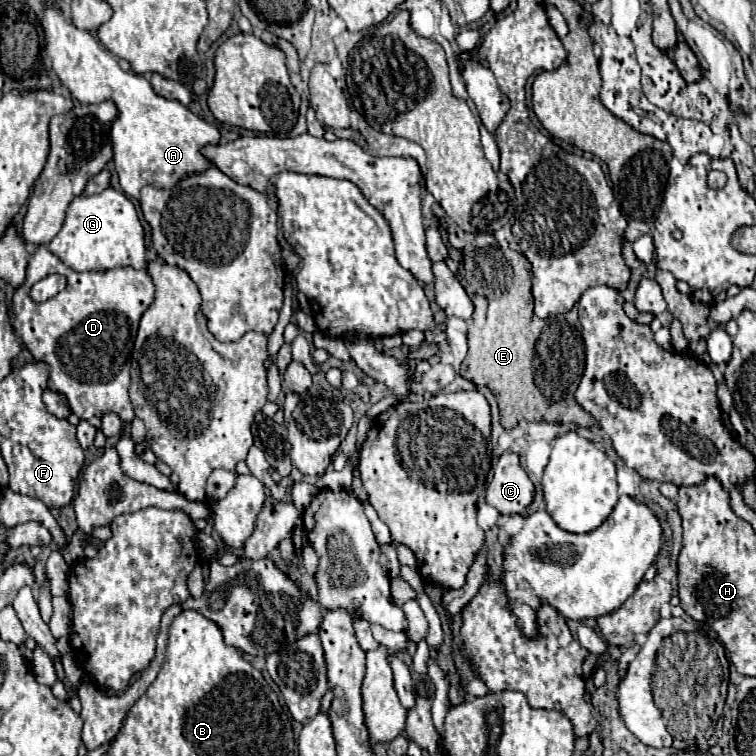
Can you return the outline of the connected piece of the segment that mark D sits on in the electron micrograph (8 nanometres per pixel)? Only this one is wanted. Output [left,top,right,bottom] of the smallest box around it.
[13,246,153,422]

